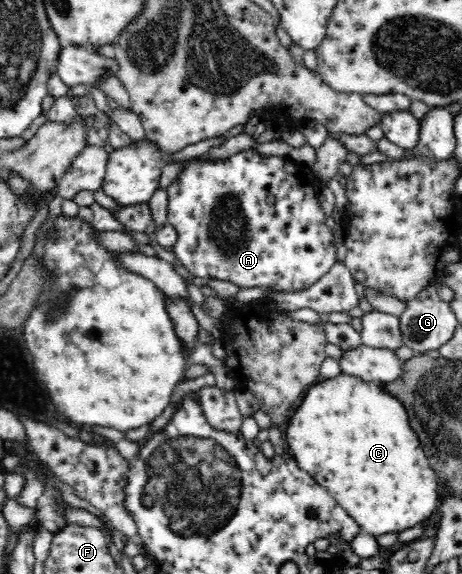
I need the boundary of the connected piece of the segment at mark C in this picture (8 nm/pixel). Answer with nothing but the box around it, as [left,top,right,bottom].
[285,371,439,537]

